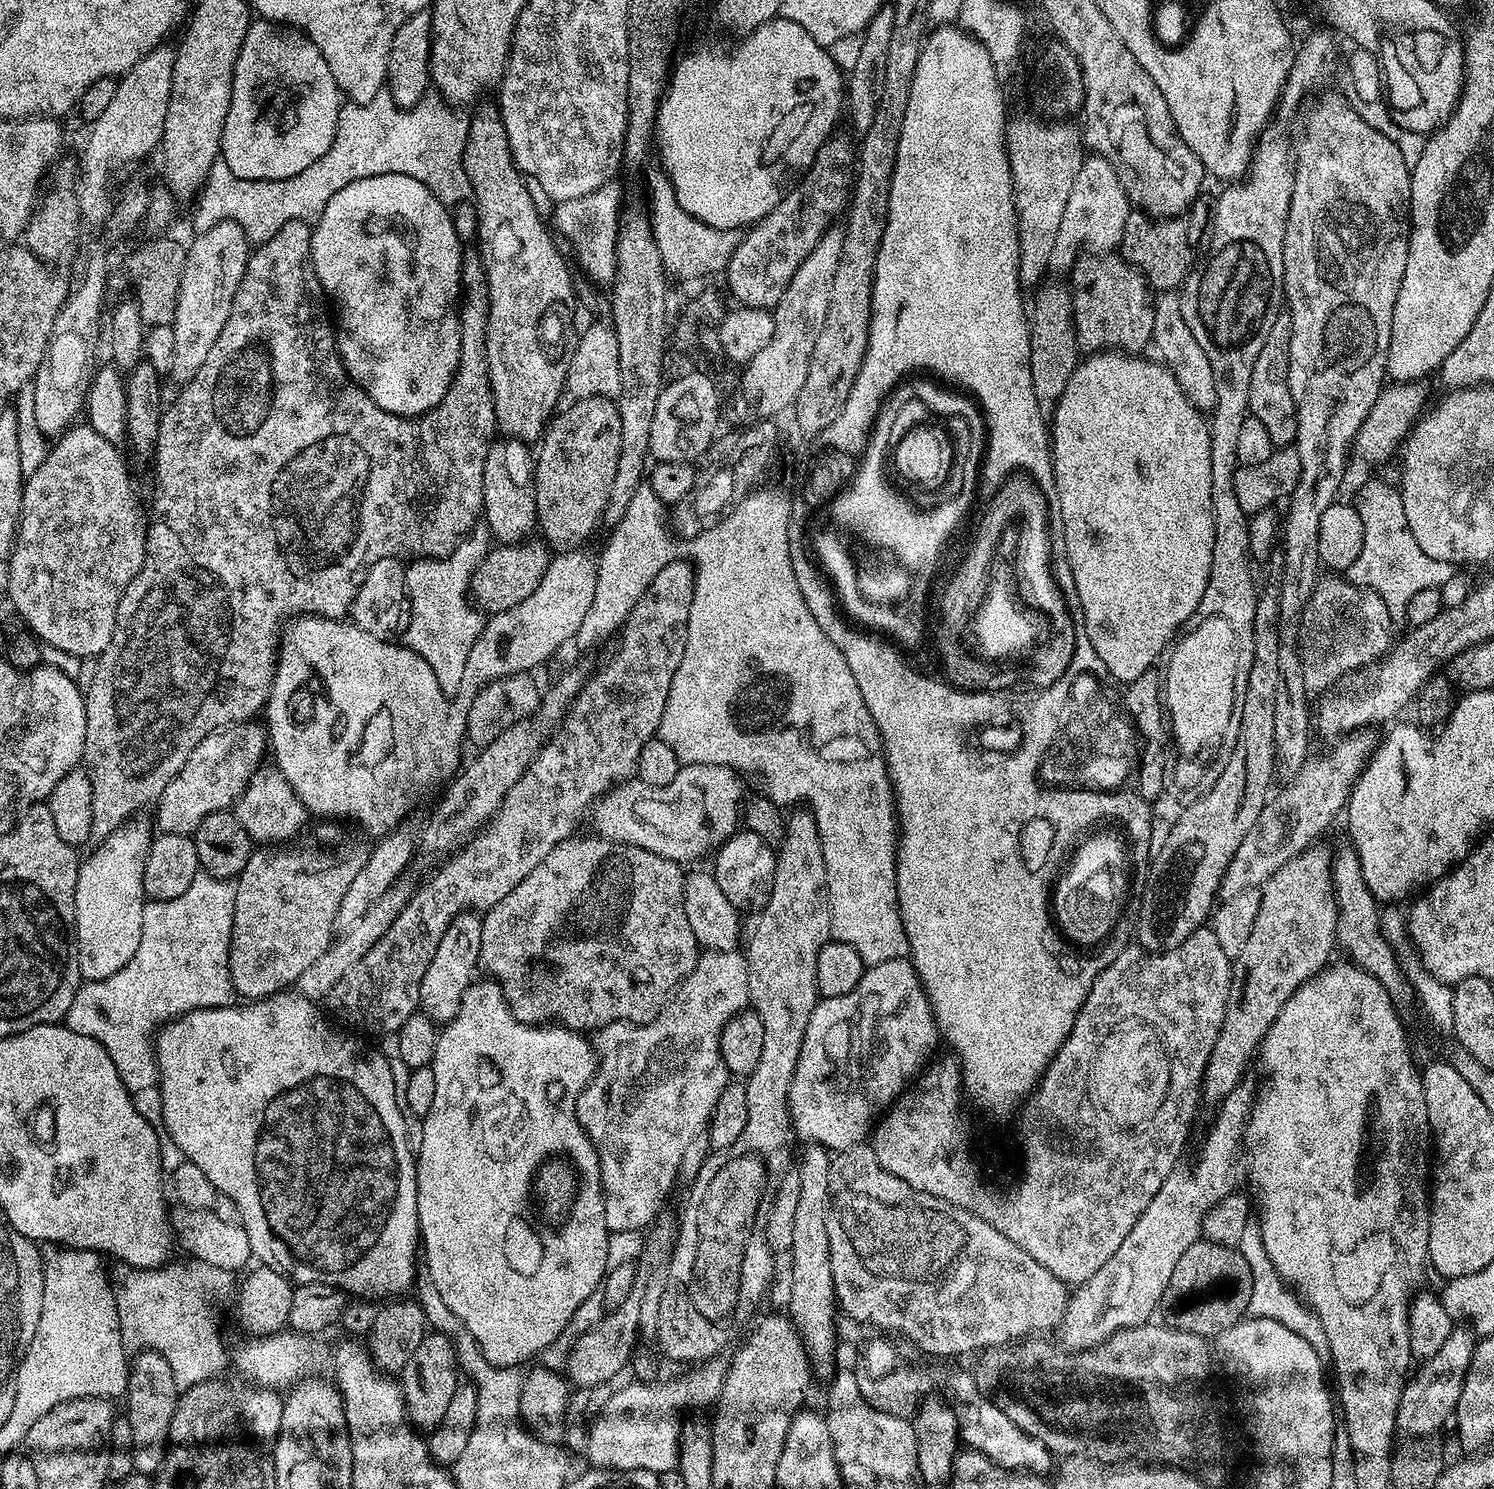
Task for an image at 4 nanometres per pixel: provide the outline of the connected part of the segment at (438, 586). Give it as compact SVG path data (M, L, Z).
M477 526L457 544L451 556L416 558L406 568L406 586L408 598L412 601L412 616L408 619L408 627L404 629L403 643L426 658L426 662L430 662L430 670L434 670L438 686L442 686L442 690L450 697L459 694L466 658L486 621L481 609L475 607L470 599L470 589L476 568L489 554L488 540L490 541L488 528Z

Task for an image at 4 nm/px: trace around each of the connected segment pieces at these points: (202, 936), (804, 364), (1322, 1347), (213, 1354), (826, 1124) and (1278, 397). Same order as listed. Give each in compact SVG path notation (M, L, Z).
M203 870L197 872L186 894L178 894L178 898L169 900L148 900L142 910L142 938L134 958L130 958L118 974L110 974L110 978L81 983L74 994L66 1026L78 1034L94 1038L107 1050L110 1062L114 1062L129 1092L135 1094L138 1090L157 1087L154 1037L161 1026L199 1008L226 1008L233 1003L234 989L228 959L235 901L236 885L232 880L219 880Z
M843 227L828 229L810 250L806 262L798 268L782 302L772 312L774 318L774 338L743 369L742 386L744 391L732 400L732 416L736 420L747 421L752 417L776 418L779 412L793 407L806 382L806 370L810 370L810 358L814 354L814 342L822 334L822 325L826 322L826 310L830 310L830 294L834 287L834 274L838 271L838 262L842 262Z
M1249 1222L1246 1230L1242 1230L1242 1238L1238 1247L1246 1258L1246 1262L1250 1262L1250 1274L1254 1278L1254 1290L1250 1290L1248 1316L1254 1320L1270 1318L1270 1322L1282 1322L1282 1326L1286 1326L1286 1330L1294 1330L1294 1334L1298 1334L1298 1338L1306 1338L1306 1342L1310 1342L1310 1346L1314 1346L1314 1354L1318 1354L1318 1358L1324 1365L1331 1365L1332 1351L1326 1342L1326 1330L1322 1330L1319 1316L1281 1278L1278 1270L1274 1270L1274 1262L1270 1262L1270 1254L1266 1254L1266 1246L1262 1242L1259 1223Z
M169 1262L158 1268L134 1268L125 1271L125 1276L121 1278L120 1284L118 1280L118 1287L116 1288L116 1305L118 1306L118 1322L120 1323L120 1329L122 1330L122 1342L124 1343L124 1350L129 1354L135 1354L143 1352L145 1350L150 1352L157 1352L162 1354L166 1358L166 1362L170 1362L170 1370L174 1370L174 1382L176 1387L183 1390L190 1386L198 1386L198 1382L206 1382L207 1380L215 1380L221 1375L220 1371L224 1367L229 1367L230 1364L230 1352L224 1349L224 1340L220 1337L220 1324L216 1321L216 1316L212 1313L212 1299L215 1298L219 1292L224 1292L231 1286L232 1280L234 1284L233 1273L226 1270L218 1270L217 1268L210 1268L207 1264L199 1262L192 1262L192 1265L188 1264L175 1264L175 1262Z
M911 959L865 967L858 986L854 986L850 994L842 994L842 998L821 999L814 1006L814 1014L810 1014L788 1095L792 1128L797 1137L809 1144L820 1144L833 1153L845 1152L855 1144L865 1143L880 1117L929 1063L928 1055L941 1040L928 996L920 985Z
M1287 310L1281 311L1279 318L1270 329L1270 338L1262 346L1258 354L1258 362L1254 362L1254 374L1250 374L1249 413L1266 426L1273 445L1295 445L1298 434L1298 418L1296 403L1290 394L1288 385L1288 343L1292 337L1292 323Z

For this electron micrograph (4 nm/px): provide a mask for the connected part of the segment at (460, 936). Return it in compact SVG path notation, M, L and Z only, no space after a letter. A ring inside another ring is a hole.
M475 911L459 912L442 934L438 950L434 950L434 959L426 969L426 978L422 978L420 991L420 1008L425 1016L444 1026L454 1019L462 1006L462 998L468 987L477 979L476 968L481 967L480 951L482 950L482 919Z

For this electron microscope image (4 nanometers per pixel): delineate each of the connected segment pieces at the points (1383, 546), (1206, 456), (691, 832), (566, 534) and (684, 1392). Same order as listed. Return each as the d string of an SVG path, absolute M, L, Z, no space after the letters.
M1366 481L1356 492L1354 507L1358 518L1362 518L1362 554L1358 554L1358 562L1348 568L1347 579L1360 588L1371 588L1379 594L1382 602L1386 602L1393 621L1405 619L1410 598L1414 598L1418 590L1439 588L1447 608L1456 608L1466 600L1476 584L1468 573L1471 571L1458 570L1452 575L1453 565L1430 558L1430 554L1414 542L1410 522L1406 522L1406 510L1402 510L1400 490L1395 483Z
M1109 350L1107 352L1097 352L1089 355L1087 358L1081 359L1076 365L1074 374L1070 378L1070 382L1066 386L1066 390L1062 394L1062 398L1057 402L1054 413L1050 418L1050 447L1052 450L1052 469L1054 470L1054 478L1058 486L1058 498L1062 504L1059 506L1058 520L1064 527L1064 552L1063 559L1068 561L1070 570L1074 574L1074 586L1078 586L1078 598L1082 601L1079 615L1082 619L1082 625L1086 630L1086 634L1090 634L1090 646L1094 646L1098 658L1102 658L1102 666L1106 666L1108 676L1111 679L1124 680L1123 682L1131 682L1140 677L1144 672L1149 671L1153 667L1152 664L1156 659L1165 655L1166 649L1173 643L1174 637L1187 625L1192 616L1198 610L1198 606L1202 602L1202 594L1206 594L1206 586L1210 578L1210 566L1212 565L1212 555L1214 554L1214 514L1212 513L1212 463L1210 462L1210 434L1208 433L1209 421L1202 415L1200 409L1195 408L1186 398L1186 394L1182 390L1182 386L1178 384L1174 378L1171 367L1165 366L1163 363L1152 360L1140 360L1139 355L1125 354L1119 350Z
M685 764L678 778L670 782L670 786L650 786L638 778L626 784L612 788L605 796L596 801L590 812L590 824L596 827L595 835L602 840L612 840L616 844L638 846L642 850L650 850L650 854L658 854L662 858L670 858L677 864L687 865L687 860L700 860L703 856L711 857L738 831L742 820L742 805L745 803L744 784L741 773L735 768L718 766L717 764Z
M599 396L576 400L562 412L549 423L538 444L540 453L537 451L534 456L538 532L549 549L557 553L574 551L587 545L588 535L596 527L601 527L622 450L622 418L618 418L615 399Z
M720 1358L705 1360L693 1372L672 1380L669 1384L657 1382L642 1384L629 1382L625 1388L616 1388L610 1402L592 1422L586 1436L589 1465L598 1468L650 1470L665 1472L680 1463L680 1412L687 1408L704 1408L715 1405L728 1373L728 1364Z

